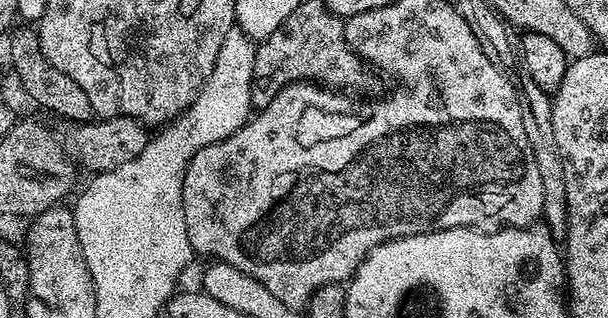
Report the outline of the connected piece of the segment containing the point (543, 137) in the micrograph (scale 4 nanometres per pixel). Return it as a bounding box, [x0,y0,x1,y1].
[489,57,567,242]

